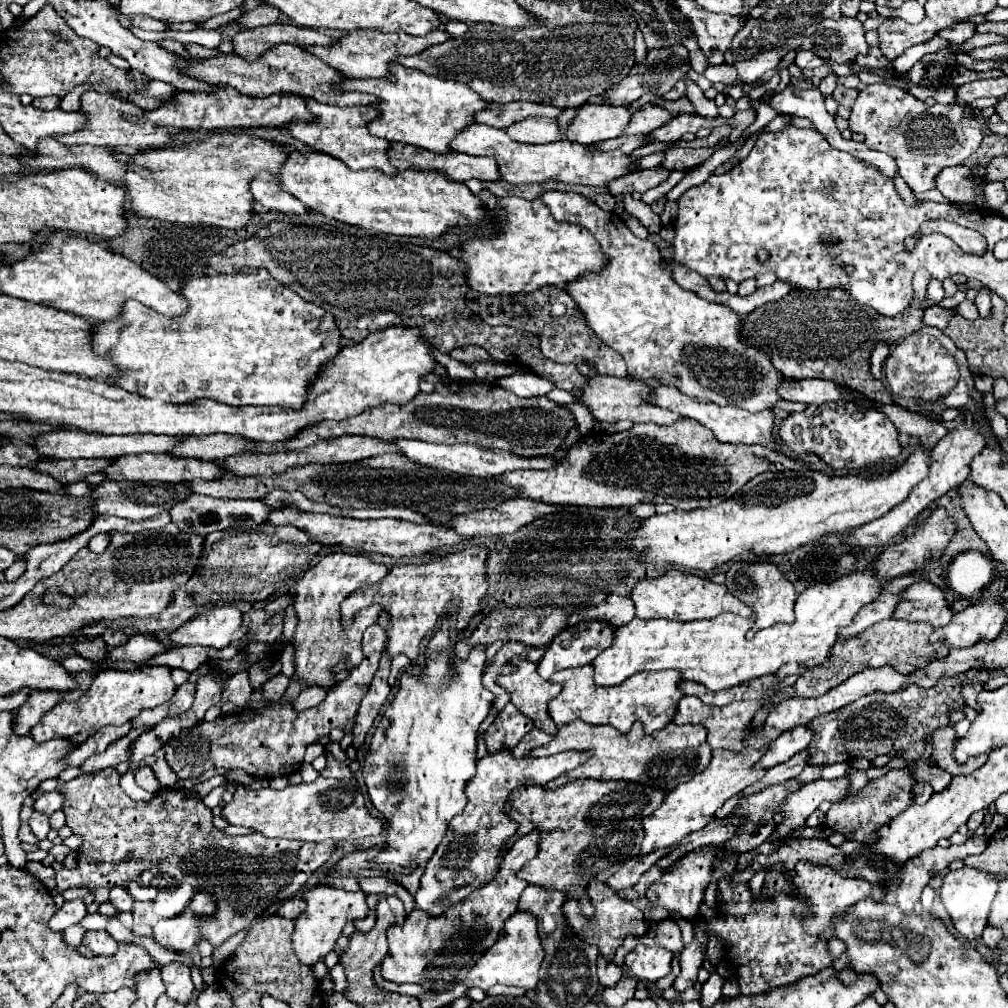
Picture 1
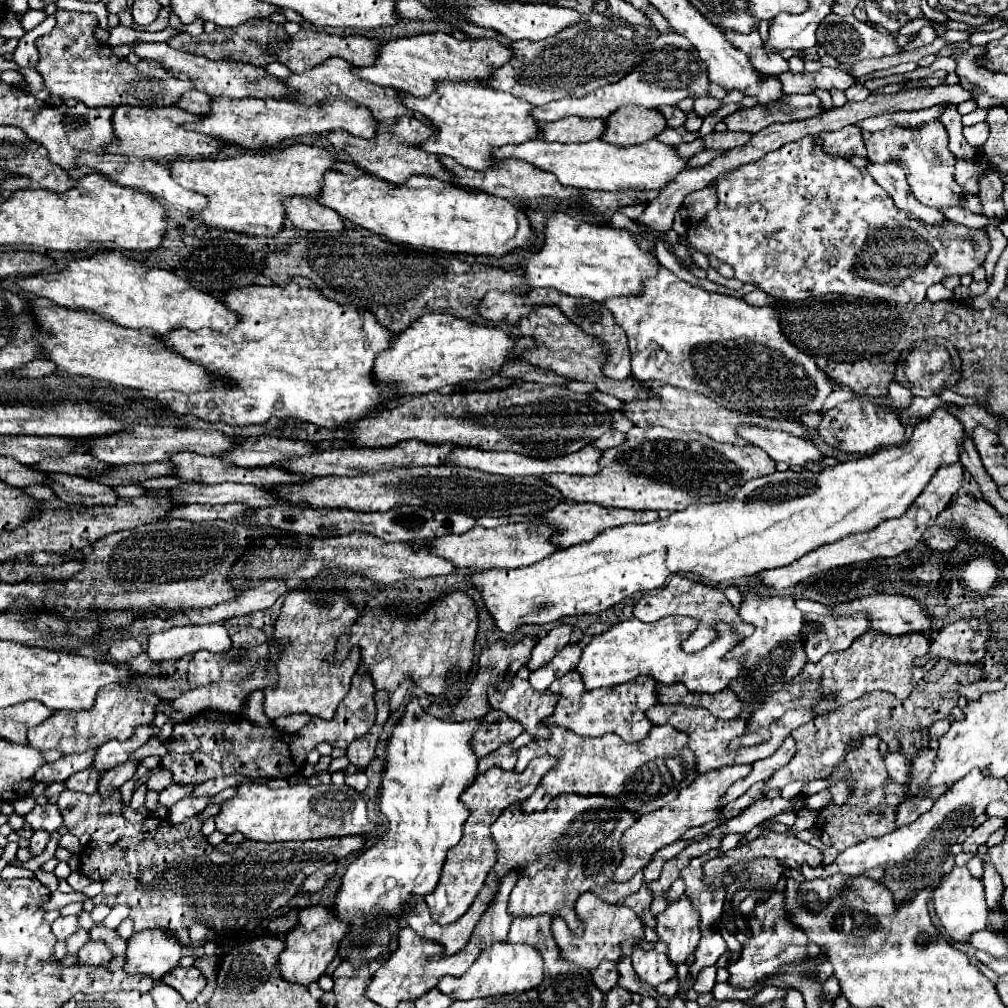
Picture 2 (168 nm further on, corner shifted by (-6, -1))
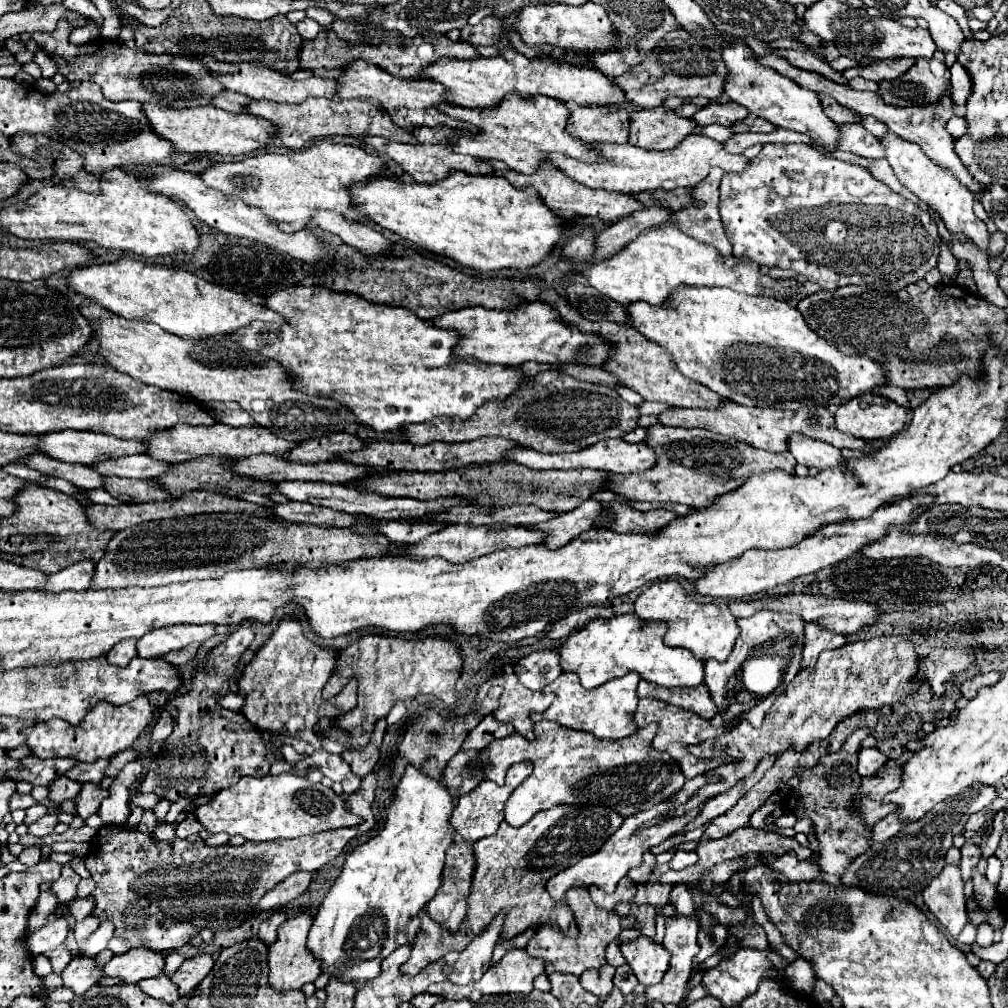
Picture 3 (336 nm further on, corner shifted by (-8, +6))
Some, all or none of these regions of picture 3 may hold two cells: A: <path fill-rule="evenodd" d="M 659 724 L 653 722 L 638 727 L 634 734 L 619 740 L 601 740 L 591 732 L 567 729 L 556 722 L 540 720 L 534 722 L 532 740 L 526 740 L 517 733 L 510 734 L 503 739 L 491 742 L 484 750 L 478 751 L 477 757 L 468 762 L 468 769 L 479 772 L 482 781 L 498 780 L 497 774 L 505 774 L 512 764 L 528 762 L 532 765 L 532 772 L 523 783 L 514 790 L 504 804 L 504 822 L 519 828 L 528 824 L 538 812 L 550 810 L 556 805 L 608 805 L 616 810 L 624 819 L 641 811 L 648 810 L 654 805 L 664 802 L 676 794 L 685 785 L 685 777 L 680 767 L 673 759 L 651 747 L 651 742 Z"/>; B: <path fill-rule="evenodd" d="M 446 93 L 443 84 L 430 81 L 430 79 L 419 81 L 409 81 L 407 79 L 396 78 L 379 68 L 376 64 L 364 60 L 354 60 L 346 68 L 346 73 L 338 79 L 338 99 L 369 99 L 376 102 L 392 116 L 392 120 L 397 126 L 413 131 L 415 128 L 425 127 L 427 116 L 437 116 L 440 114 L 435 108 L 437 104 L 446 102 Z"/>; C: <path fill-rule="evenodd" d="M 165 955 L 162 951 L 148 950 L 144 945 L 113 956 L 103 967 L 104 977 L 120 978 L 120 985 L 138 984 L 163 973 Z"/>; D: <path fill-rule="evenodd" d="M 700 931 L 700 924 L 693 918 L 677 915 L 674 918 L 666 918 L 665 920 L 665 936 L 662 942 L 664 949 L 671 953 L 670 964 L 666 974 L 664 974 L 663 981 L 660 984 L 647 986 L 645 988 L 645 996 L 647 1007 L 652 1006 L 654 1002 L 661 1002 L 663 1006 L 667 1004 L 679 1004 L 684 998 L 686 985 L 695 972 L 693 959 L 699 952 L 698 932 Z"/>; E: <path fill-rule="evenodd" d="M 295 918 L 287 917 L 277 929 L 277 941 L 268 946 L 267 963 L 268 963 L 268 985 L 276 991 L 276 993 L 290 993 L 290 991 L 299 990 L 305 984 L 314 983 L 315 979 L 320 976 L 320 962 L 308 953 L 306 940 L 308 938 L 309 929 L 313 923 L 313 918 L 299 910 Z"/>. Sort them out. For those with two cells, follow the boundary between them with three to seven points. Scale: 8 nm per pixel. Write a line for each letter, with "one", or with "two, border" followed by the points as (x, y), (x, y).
A: one
B: one
C: one
D: one
E: one

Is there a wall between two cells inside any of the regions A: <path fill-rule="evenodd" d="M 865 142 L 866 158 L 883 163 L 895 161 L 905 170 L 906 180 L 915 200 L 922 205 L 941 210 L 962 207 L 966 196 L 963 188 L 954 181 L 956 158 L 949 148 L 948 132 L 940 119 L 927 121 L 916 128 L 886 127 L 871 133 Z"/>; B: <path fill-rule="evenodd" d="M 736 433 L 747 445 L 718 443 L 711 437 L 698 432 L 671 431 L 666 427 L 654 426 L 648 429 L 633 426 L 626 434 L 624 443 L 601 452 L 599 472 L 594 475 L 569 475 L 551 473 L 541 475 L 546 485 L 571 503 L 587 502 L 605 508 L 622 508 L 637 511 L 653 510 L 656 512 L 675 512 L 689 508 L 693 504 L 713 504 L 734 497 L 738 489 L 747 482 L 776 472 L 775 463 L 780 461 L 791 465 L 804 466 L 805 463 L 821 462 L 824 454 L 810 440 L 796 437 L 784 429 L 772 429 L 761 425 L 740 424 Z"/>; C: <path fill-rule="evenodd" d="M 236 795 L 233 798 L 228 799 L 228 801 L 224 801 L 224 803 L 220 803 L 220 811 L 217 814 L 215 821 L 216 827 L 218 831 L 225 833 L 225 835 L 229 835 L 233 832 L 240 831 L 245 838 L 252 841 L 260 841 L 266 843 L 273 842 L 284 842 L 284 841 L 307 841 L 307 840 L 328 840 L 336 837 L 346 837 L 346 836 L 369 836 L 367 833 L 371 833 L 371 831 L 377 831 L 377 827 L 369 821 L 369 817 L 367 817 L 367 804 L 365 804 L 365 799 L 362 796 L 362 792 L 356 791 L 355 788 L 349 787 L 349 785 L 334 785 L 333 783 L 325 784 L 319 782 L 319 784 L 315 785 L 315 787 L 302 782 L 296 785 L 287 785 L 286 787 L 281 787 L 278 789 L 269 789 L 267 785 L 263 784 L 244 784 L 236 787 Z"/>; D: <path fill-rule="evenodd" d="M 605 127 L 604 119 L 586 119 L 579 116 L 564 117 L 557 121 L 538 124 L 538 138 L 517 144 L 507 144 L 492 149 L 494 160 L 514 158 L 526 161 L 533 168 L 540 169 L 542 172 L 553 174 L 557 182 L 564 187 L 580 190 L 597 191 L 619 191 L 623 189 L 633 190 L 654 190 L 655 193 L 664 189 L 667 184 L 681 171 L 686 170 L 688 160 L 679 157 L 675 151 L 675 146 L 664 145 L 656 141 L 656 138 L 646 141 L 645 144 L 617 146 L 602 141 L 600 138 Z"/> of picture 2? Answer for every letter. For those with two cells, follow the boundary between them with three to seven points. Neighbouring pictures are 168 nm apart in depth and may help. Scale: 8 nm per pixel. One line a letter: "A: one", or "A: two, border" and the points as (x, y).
A: one
B: two, border (747, 444), (756, 445), (775, 462)
C: one
D: two, border (538, 138), (549, 142), (565, 143), (599, 138)

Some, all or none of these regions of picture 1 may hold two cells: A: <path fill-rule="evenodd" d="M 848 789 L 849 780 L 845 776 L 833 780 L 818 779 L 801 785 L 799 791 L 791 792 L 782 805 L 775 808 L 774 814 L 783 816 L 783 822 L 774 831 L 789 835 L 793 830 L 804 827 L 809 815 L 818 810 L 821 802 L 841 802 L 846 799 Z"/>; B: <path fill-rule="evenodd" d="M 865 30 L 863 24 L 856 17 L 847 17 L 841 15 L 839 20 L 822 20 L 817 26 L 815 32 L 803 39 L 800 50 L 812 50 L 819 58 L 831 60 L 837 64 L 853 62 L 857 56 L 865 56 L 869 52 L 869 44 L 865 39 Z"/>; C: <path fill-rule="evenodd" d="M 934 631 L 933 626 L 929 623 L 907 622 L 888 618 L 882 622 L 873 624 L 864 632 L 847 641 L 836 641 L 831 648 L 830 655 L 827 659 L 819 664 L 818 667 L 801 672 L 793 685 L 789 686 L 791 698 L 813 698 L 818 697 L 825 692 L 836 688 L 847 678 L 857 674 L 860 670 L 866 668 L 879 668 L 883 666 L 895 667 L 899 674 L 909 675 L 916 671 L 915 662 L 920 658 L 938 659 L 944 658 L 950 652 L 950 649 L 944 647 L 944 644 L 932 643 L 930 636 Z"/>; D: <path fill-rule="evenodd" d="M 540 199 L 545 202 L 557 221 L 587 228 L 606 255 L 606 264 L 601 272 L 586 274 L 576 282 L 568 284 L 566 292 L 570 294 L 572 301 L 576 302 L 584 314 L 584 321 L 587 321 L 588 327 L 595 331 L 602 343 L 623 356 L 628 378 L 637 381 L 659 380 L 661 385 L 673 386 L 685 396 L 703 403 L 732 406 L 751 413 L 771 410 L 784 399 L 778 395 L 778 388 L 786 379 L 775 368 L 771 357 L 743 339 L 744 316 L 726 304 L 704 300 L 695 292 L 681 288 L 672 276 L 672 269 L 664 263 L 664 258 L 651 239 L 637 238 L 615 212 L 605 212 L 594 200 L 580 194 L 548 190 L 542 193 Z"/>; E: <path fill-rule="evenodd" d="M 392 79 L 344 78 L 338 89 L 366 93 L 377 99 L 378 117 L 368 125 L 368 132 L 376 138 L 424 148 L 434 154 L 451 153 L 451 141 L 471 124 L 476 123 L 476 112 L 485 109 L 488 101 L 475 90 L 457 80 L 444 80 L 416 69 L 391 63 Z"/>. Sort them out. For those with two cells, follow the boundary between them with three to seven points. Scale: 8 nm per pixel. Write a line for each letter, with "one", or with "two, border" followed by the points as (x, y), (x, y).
A: one
B: one
C: one
D: one
E: one

